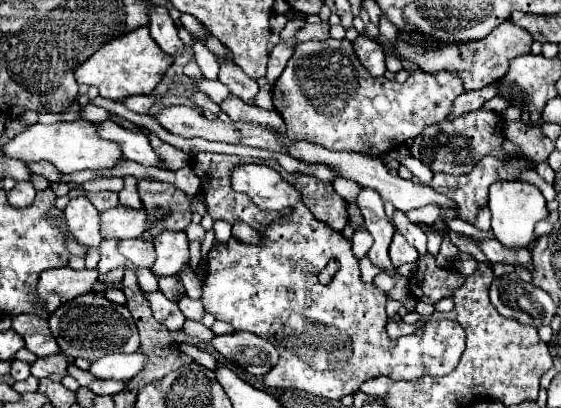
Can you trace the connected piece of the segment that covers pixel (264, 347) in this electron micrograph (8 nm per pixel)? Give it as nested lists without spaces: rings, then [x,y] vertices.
[[[231,332],[213,336],[209,344],[223,358],[227,358],[229,362],[253,376],[267,374],[267,370],[271,370],[271,366],[275,366],[277,362],[275,346],[251,332]]]

